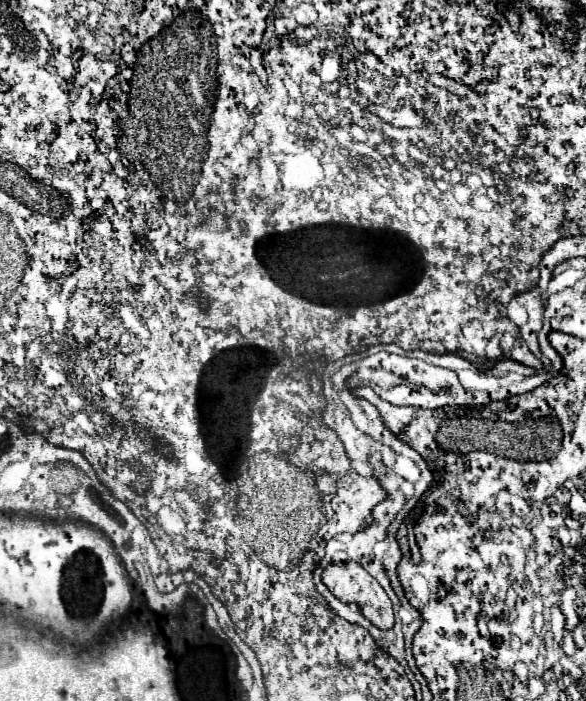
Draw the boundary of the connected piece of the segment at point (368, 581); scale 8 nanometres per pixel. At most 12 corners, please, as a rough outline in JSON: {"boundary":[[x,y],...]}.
{"boundary":[[358,564],[334,566],[322,582],[342,602],[358,604],[380,630],[394,626],[392,602]]}

